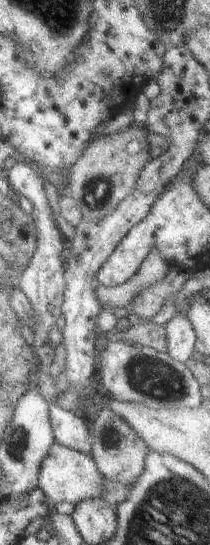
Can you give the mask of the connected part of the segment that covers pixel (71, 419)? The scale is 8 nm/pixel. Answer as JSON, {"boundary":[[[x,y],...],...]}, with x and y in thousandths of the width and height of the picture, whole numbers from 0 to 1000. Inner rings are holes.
{"boundary":[[[252,739],[229,745],[229,760],[267,811],[410,835],[433,829],[424,776],[395,763]]]}

